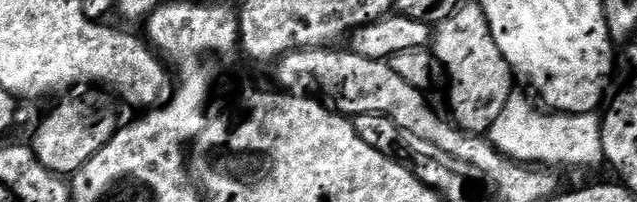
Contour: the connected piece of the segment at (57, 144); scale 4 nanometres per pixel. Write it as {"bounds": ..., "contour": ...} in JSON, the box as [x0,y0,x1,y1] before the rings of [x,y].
{"bounds":[33,99,117,176],"contour":[[[75,99],[72,103],[63,103],[35,131],[33,150],[55,175],[74,176],[87,162],[115,136],[117,122],[115,111],[107,103],[98,103],[95,99]]]}

